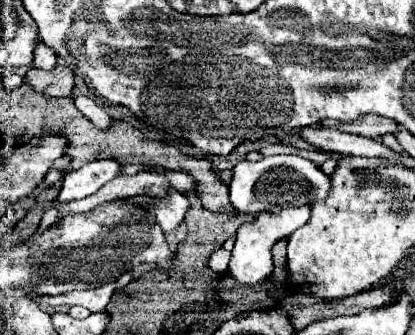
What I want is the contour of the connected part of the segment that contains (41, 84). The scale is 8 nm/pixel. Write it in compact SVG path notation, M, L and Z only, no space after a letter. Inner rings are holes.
M57 64L53 70L31 68L25 76L25 82L43 94L69 96L75 86L75 72L65 64Z

